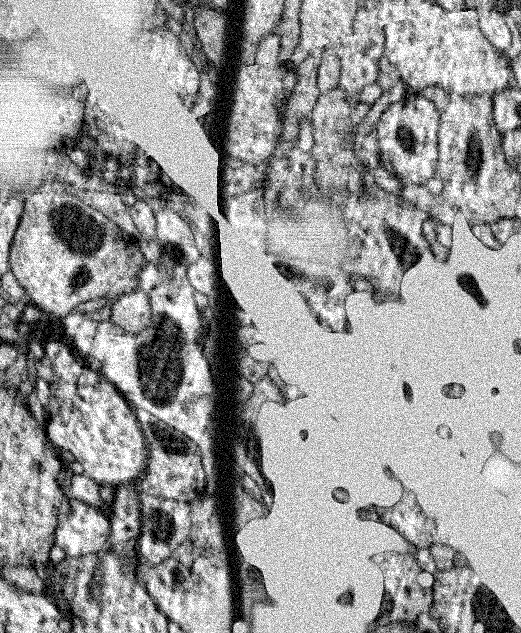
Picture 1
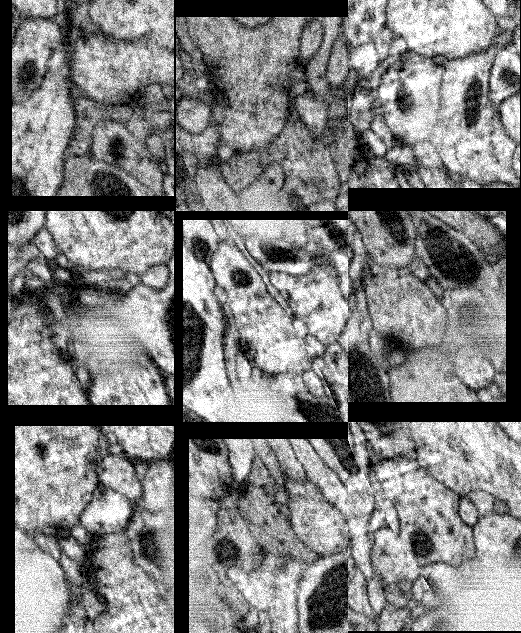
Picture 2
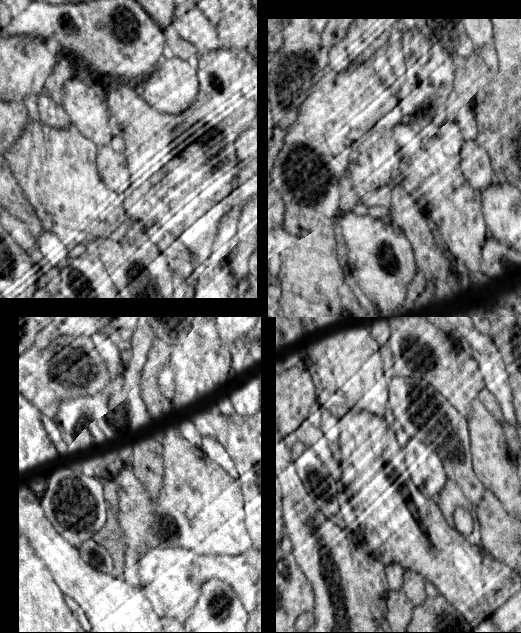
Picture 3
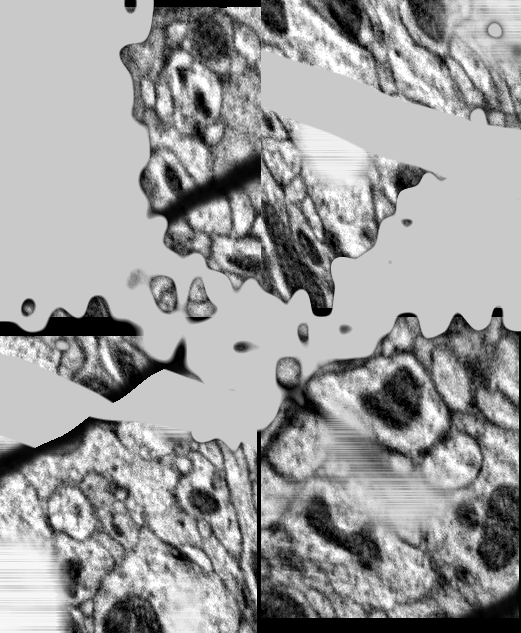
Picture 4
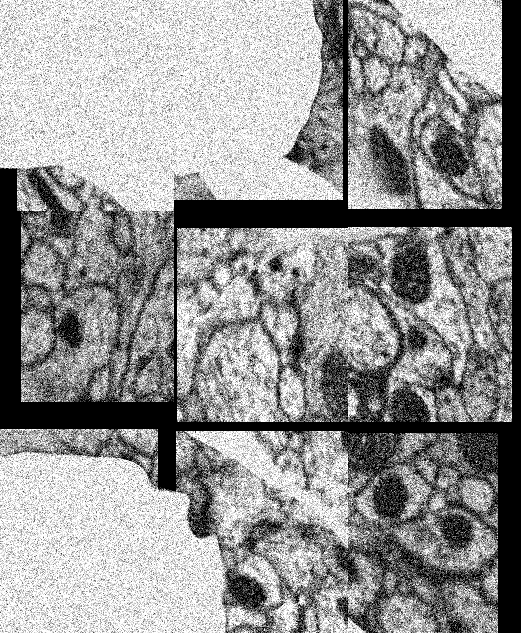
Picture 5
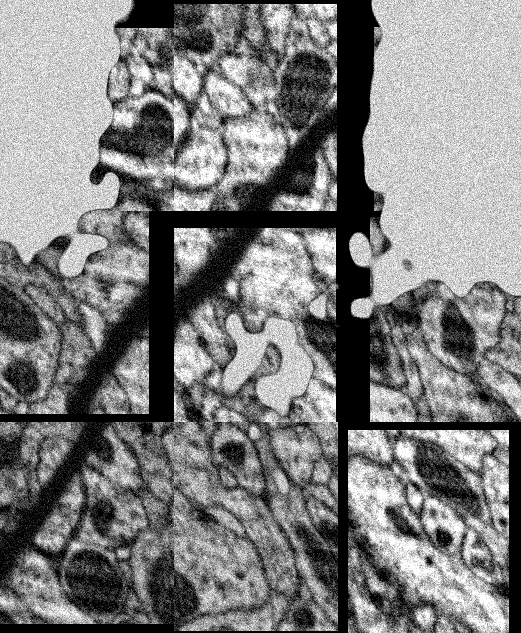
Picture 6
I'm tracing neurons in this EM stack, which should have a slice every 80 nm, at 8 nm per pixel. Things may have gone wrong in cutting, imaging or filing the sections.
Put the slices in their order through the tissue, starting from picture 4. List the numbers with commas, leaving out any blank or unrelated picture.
4, 6, 3, 5, 1, 2

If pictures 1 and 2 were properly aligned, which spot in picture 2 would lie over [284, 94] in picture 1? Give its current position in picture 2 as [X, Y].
[296, 94]

